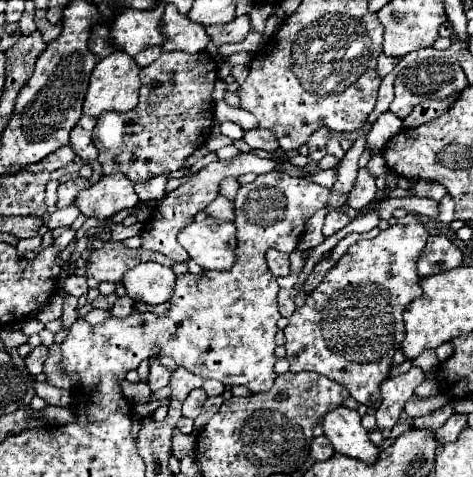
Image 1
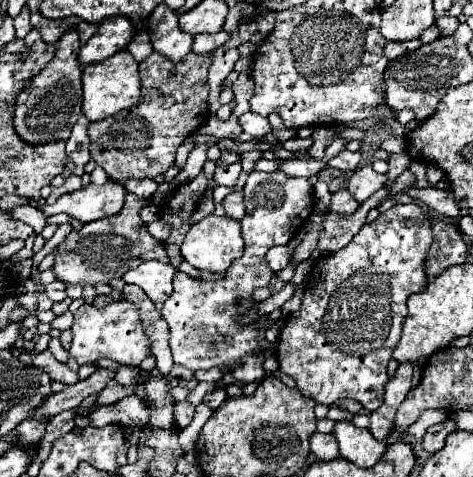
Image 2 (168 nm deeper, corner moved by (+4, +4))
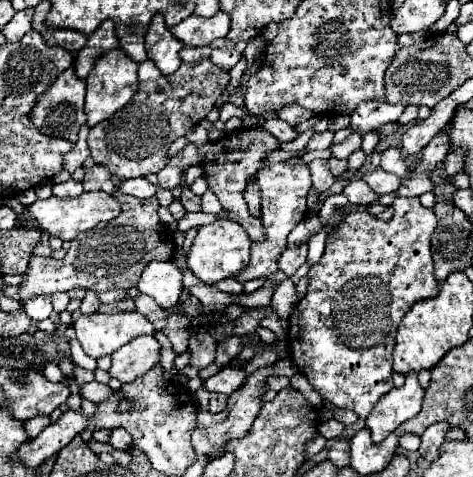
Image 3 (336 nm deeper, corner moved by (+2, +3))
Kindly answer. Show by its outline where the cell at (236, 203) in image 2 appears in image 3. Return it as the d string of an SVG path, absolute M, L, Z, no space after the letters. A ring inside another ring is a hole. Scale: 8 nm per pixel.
M256 182L248 184L248 188L244 192L244 198L246 198L246 204L250 208L250 214L260 216L260 186Z

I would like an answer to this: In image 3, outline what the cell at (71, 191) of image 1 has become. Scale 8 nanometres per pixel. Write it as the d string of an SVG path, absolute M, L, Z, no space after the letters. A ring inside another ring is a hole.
M66 180L62 184L54 184L52 188L52 194L58 196L58 198L64 198L64 196L80 196L84 192L82 188L82 182L76 182L76 180Z

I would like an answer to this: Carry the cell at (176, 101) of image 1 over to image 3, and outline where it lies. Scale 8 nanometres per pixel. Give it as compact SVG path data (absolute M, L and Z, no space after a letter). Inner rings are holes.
M144 60L138 70L140 88L132 100L112 114L108 120L90 128L88 146L96 164L104 164L112 174L122 178L138 178L148 172L158 172L166 166L170 144L184 136L192 126L208 116L218 98L230 84L230 74L210 60L180 64L180 68L164 76L152 60Z

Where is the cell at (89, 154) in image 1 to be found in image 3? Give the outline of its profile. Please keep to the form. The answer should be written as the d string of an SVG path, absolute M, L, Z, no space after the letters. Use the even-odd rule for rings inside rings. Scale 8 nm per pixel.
M82 126L78 132L78 142L74 144L74 148L64 156L64 170L68 170L70 174L82 166L82 162L90 156L88 144L86 144L86 136L88 136L88 126Z

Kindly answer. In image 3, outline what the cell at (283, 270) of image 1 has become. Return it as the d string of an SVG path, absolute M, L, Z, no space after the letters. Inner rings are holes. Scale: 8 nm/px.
M302 244L292 250L286 248L278 258L278 268L284 270L288 276L292 276L306 262L306 254L308 254L308 244Z

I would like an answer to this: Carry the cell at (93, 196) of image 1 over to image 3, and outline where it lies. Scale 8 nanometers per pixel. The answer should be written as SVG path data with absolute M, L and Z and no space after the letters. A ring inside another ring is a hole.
M82 192L78 198L56 198L50 196L46 200L36 200L34 204L26 206L26 212L16 218L16 228L26 230L40 230L50 236L56 236L60 240L72 240L80 232L86 232L94 228L98 222L108 222L120 214L120 204L112 194L106 192Z

